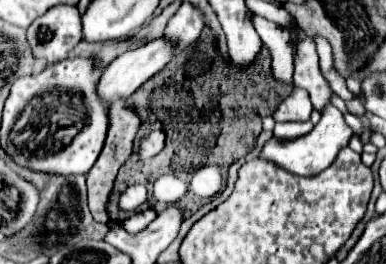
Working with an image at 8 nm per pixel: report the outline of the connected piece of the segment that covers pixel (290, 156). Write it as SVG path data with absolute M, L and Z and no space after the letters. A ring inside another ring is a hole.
M328 104L322 110L320 122L308 134L304 134L300 138L294 138L294 140L280 140L280 138L272 136L264 144L264 148L260 152L260 158L274 162L282 170L286 170L290 174L296 174L296 176L316 176L316 174L320 174L322 170L326 170L334 162L338 150L348 144L350 136L352 136L352 128L344 122L342 112L336 106Z

